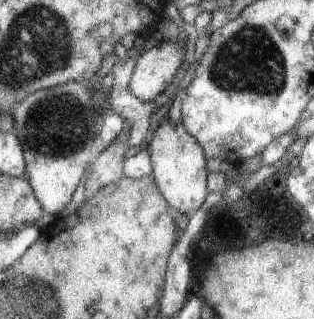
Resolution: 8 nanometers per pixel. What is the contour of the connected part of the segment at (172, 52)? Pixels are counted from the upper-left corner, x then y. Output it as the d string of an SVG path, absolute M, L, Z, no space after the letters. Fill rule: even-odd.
M161 39L159 45L142 51L136 57L128 81L128 92L142 102L150 102L164 91L179 69L185 43Z

